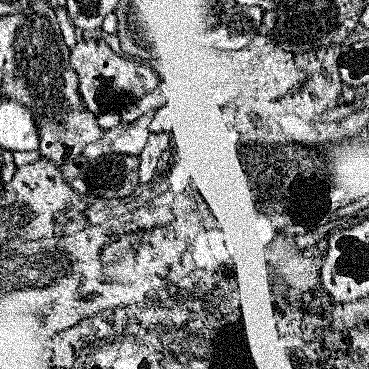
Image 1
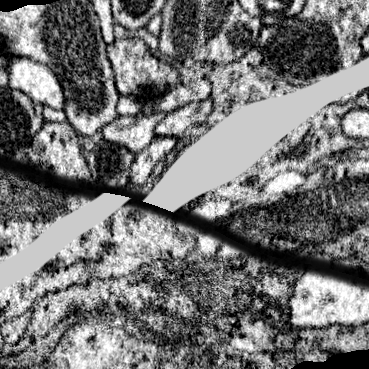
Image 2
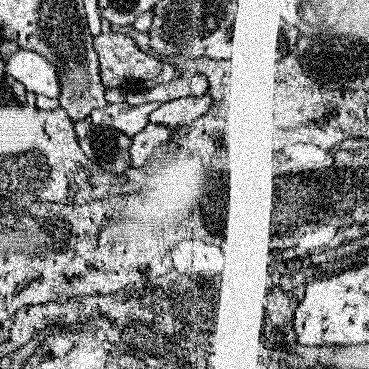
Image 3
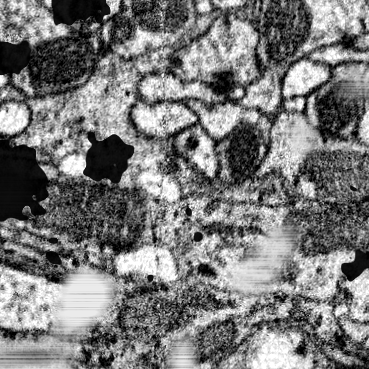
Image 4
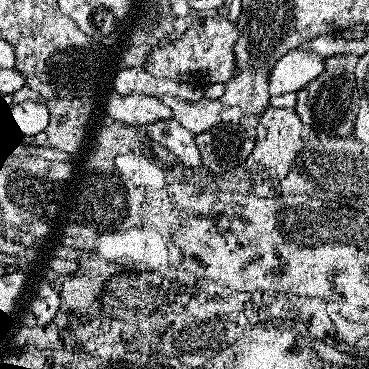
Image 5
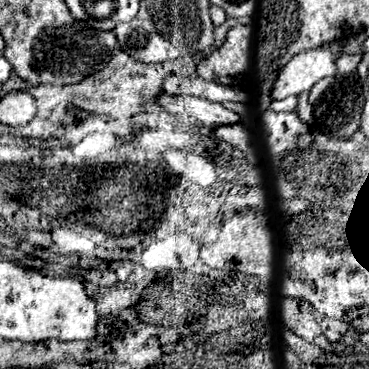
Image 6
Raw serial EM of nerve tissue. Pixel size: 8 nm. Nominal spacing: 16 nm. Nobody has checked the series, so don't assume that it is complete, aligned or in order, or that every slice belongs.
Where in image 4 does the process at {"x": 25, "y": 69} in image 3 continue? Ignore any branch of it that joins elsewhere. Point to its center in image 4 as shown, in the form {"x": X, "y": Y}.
{"x": 303, "y": 77}

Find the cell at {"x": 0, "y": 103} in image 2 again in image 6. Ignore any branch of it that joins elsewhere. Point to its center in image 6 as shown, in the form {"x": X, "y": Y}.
{"x": 333, "y": 106}

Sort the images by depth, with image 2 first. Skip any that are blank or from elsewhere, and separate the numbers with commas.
2, 6, 3, 1, 5, 4

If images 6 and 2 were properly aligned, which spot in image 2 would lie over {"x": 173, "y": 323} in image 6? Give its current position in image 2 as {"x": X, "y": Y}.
{"x": 221, "y": 312}

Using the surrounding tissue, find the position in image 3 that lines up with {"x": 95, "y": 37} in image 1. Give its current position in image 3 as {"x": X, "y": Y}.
{"x": 124, "y": 33}

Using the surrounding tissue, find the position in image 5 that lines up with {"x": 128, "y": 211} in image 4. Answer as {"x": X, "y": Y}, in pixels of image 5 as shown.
{"x": 109, "y": 196}

